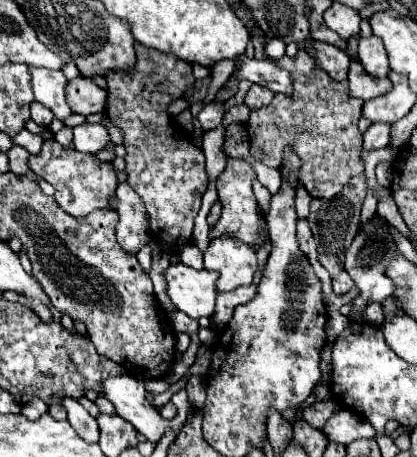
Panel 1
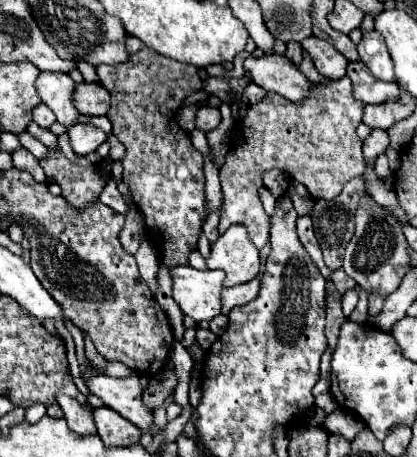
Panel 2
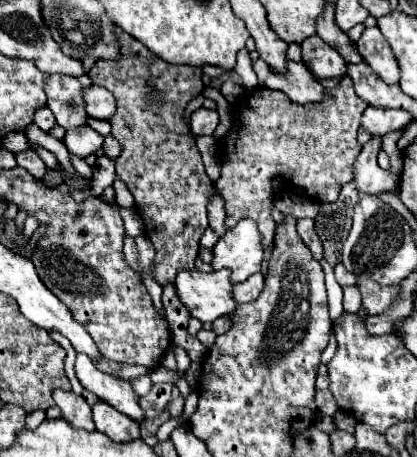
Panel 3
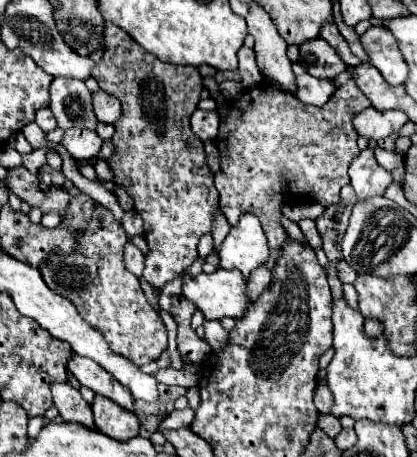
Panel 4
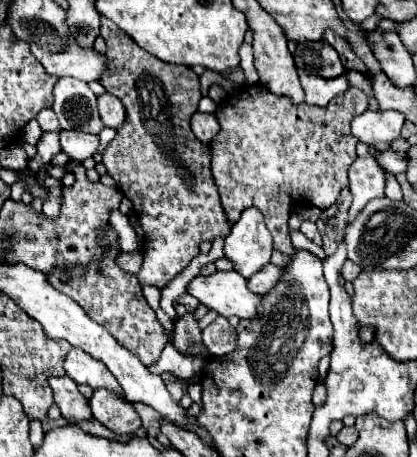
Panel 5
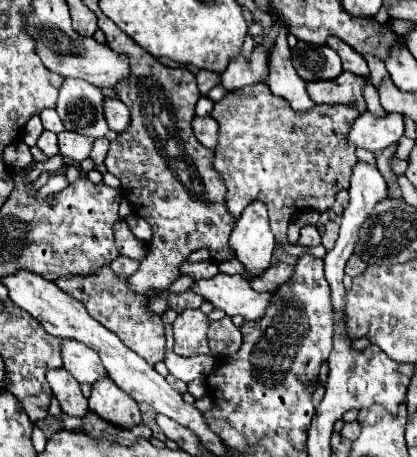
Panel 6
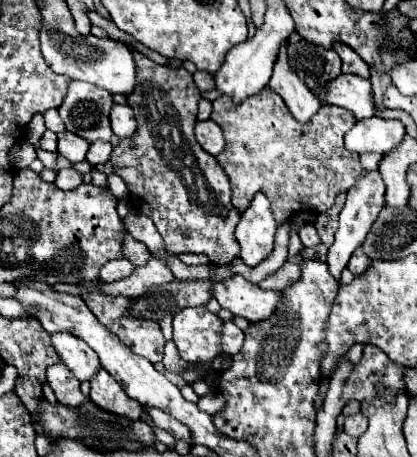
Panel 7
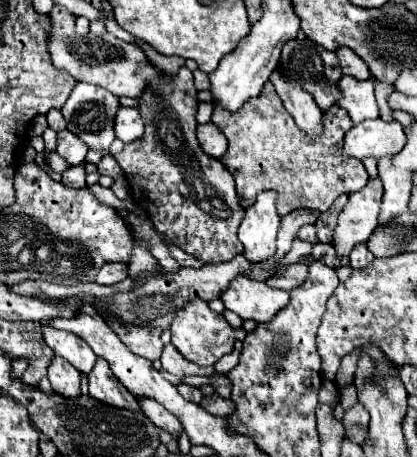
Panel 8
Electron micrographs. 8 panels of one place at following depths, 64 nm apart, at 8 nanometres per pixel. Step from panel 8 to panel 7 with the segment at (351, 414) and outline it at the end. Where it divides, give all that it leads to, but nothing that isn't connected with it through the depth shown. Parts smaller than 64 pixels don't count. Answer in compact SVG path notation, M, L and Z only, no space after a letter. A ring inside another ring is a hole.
M362 412L346 416L346 420L344 420L344 432L350 436L362 436L366 432L366 428L368 428L368 418Z

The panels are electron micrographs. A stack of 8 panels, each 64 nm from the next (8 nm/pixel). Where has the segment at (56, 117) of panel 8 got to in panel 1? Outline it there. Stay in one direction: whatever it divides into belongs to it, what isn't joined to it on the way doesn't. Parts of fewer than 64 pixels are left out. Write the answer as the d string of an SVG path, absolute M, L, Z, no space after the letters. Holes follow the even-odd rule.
M32 102L30 110L32 110L32 120L40 126L50 126L50 122L54 120L52 112L48 108L44 108L44 104L40 104L40 102Z

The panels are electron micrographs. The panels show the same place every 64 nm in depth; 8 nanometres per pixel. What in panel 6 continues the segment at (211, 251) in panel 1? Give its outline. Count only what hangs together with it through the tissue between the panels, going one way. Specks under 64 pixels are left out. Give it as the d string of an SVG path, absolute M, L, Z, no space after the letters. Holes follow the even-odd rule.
M254 200L246 206L242 218L238 218L230 234L230 248L246 270L256 276L270 266L274 244L268 224L268 208L264 208L260 200Z

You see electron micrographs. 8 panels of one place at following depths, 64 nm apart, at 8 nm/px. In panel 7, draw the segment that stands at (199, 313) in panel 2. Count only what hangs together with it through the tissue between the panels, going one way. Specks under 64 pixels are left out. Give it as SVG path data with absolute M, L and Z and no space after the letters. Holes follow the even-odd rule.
M238 274L216 284L212 288L212 294L222 308L250 322L268 320L268 316L272 316L276 306L282 302L280 292L264 290Z

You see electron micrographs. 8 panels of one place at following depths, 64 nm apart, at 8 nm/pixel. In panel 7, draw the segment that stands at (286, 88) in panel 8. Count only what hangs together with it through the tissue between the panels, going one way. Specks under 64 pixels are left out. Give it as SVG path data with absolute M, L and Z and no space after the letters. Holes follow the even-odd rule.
M286 46L280 48L278 60L274 64L274 74L272 74L268 84L274 92L278 92L282 96L282 100L286 102L290 114L300 124L308 124L312 120L312 116L318 112L320 100L316 96L312 96L312 92L306 88L306 84L300 82L298 76L288 66Z

